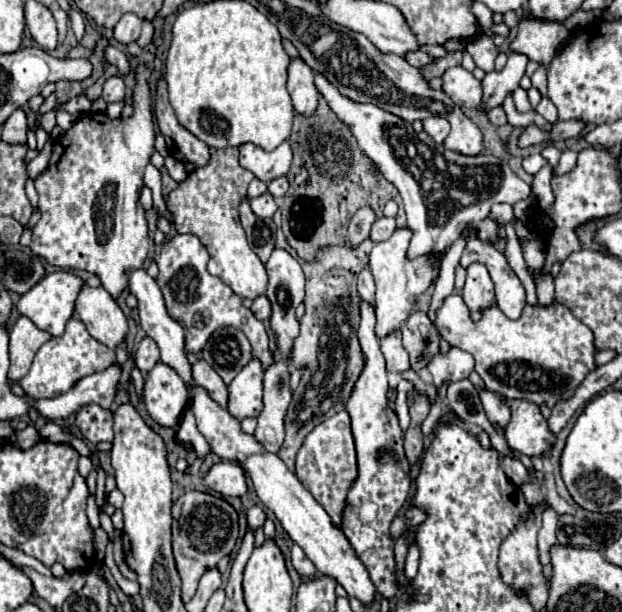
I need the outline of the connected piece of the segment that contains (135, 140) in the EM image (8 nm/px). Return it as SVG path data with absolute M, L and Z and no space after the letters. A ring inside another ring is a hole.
M139 66L133 94L135 114L131 118L111 120L103 118L101 112L79 118L71 130L55 140L49 168L35 182L41 220L33 228L29 248L51 266L97 274L101 286L115 300L129 284L129 270L143 268L149 248L145 210L139 202L143 170L155 150L147 80L147 68Z

